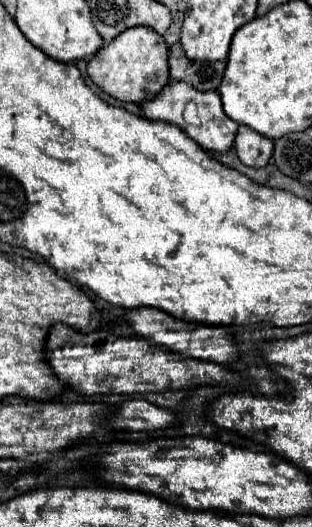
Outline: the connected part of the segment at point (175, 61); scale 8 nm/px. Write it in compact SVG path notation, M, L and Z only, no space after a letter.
M181 43L169 47L169 69L173 81L185 81L199 91L215 91L223 79L225 63L187 63L185 65L185 51Z

